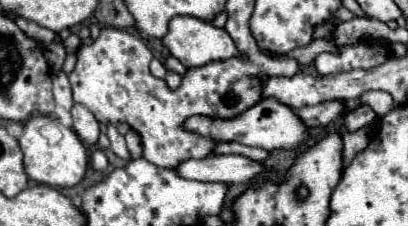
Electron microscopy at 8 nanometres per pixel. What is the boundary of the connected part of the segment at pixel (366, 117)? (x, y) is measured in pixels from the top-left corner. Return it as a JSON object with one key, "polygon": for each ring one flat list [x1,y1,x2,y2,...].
{"polygon":[[360,105,344,115,344,125,348,131,358,131,364,125,370,125,374,121,376,121,376,113,368,105]]}

